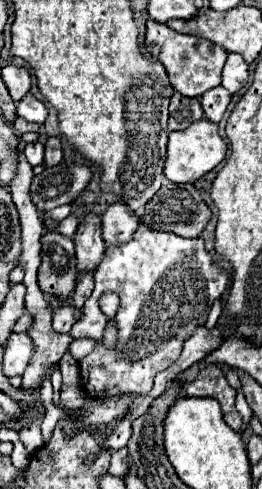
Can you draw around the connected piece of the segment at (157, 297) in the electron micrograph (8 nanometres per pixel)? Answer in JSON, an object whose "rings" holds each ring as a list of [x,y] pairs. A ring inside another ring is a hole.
{"rings":[[[140,224],[140,228],[136,230],[134,238],[128,244],[106,248],[106,256],[94,272],[94,284],[96,286],[92,290],[92,296],[84,304],[84,316],[80,318],[80,322],[76,322],[72,326],[70,336],[72,338],[94,338],[98,342],[98,346],[84,360],[78,362],[80,364],[80,382],[90,398],[108,398],[108,396],[120,396],[126,392],[148,394],[152,390],[154,376],[178,360],[184,340],[188,340],[188,336],[192,336],[192,332],[200,324],[206,322],[206,318],[210,314],[210,306],[226,290],[228,276],[224,270],[220,270],[212,262],[210,254],[204,248],[202,238],[192,238],[192,240],[180,238],[172,232],[150,230],[144,224]],[[108,290],[112,290],[120,296],[120,306],[114,316],[116,326],[120,330],[116,350],[106,350],[100,344],[104,326],[108,324],[108,316],[100,310],[98,300]]]}

